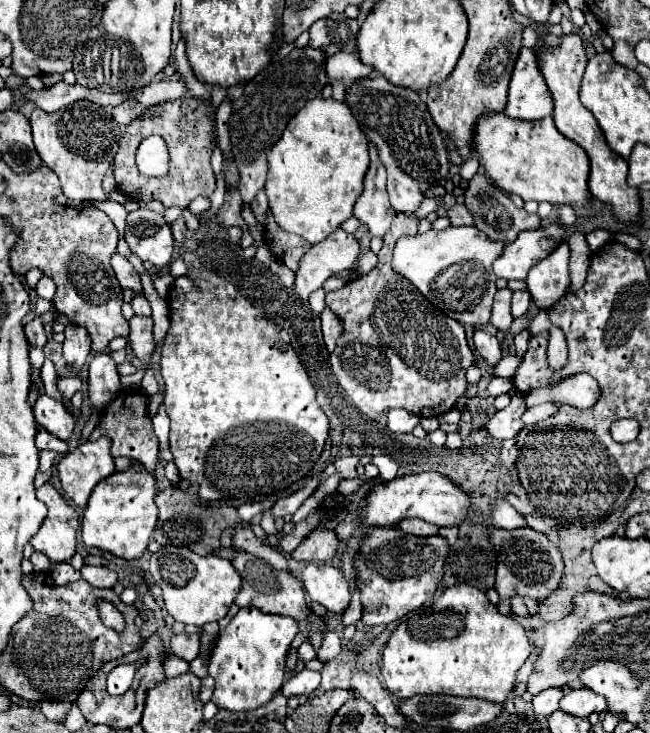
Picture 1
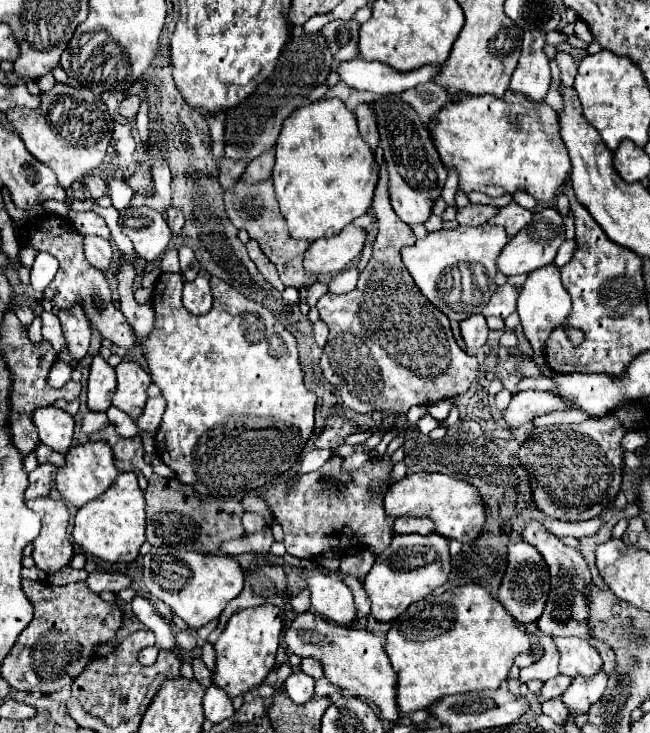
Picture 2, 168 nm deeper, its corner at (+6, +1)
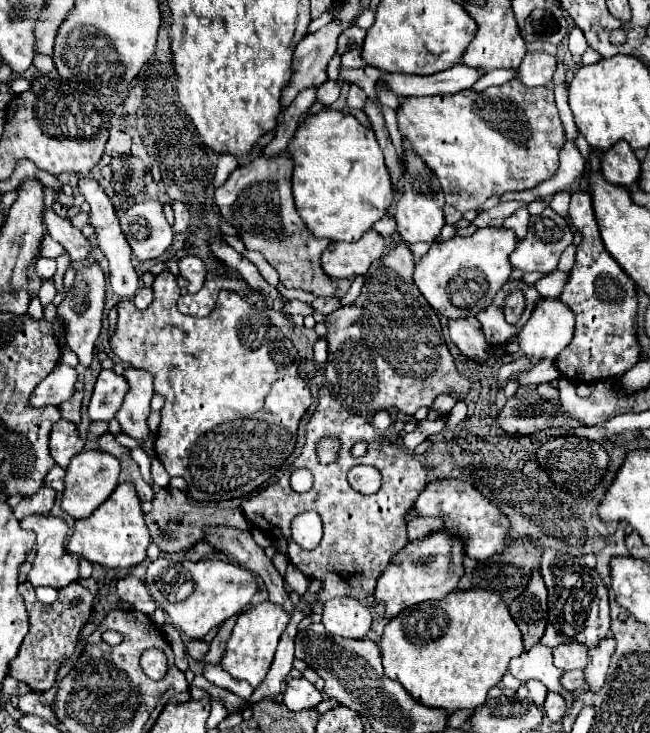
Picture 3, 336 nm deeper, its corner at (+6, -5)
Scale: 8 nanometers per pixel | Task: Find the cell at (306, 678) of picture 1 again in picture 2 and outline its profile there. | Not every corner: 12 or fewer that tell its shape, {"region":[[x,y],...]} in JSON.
{"region":[[301,670],[285,680],[285,692],[295,704],[313,698],[315,680]]}

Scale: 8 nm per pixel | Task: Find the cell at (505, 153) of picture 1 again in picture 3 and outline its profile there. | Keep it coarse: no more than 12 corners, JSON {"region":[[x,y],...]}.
{"region":[[517,78],[405,98],[401,134],[447,204],[559,168],[553,90]]}

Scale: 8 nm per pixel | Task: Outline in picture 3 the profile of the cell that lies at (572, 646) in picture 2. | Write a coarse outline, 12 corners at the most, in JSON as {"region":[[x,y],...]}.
{"region":[[569,642],[553,648],[563,672],[587,666],[587,646]]}

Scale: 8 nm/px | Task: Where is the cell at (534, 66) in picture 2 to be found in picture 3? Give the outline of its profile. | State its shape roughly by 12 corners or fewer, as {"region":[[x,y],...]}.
{"region":[[527,52],[517,78],[529,88],[547,86],[555,56]]}

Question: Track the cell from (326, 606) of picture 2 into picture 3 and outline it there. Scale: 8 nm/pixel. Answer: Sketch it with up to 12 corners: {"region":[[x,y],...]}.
{"region":[[355,598],[323,604],[321,624],[343,638],[363,638],[369,606]]}

